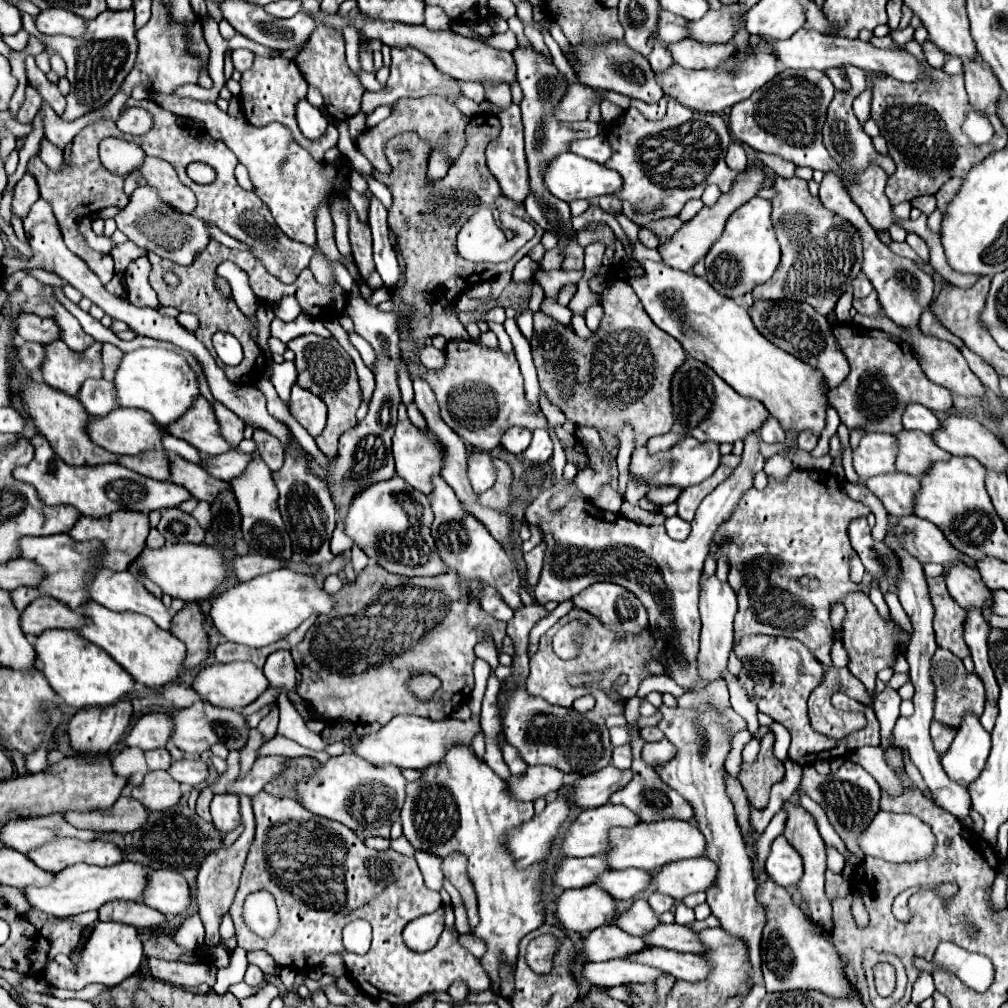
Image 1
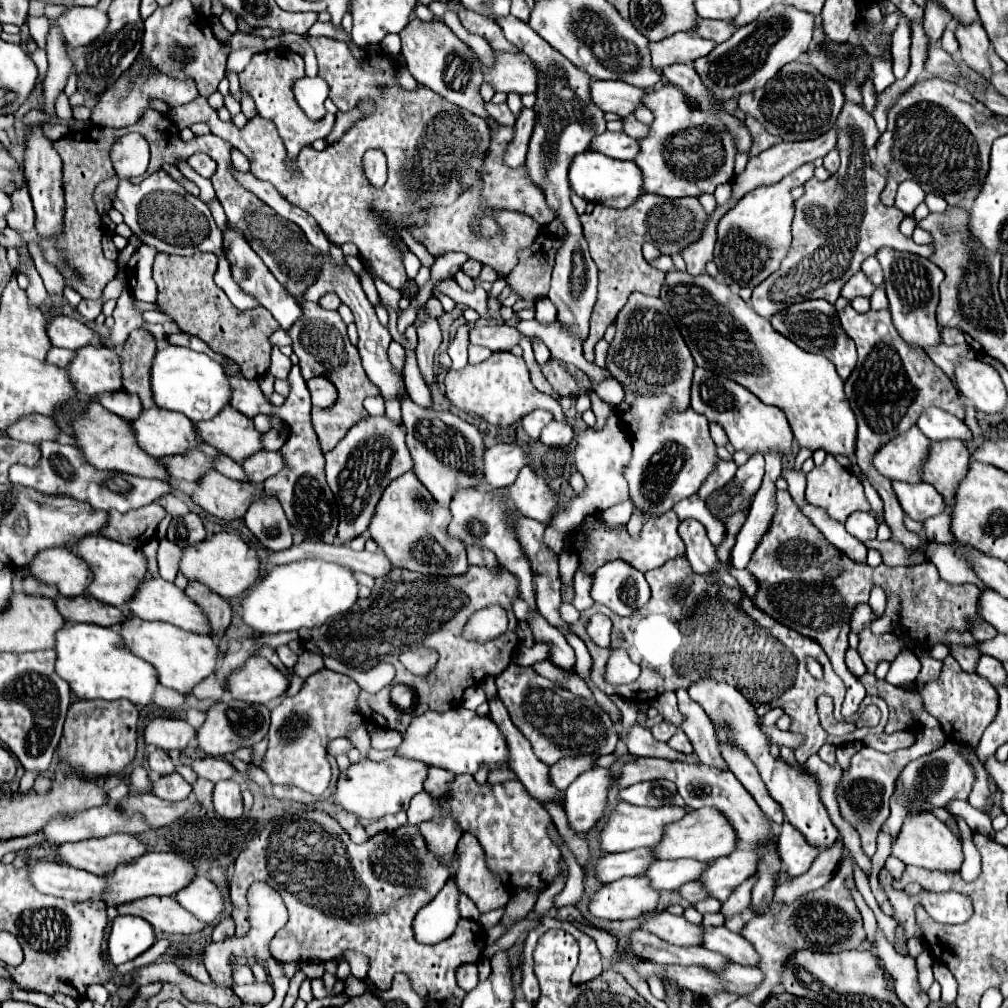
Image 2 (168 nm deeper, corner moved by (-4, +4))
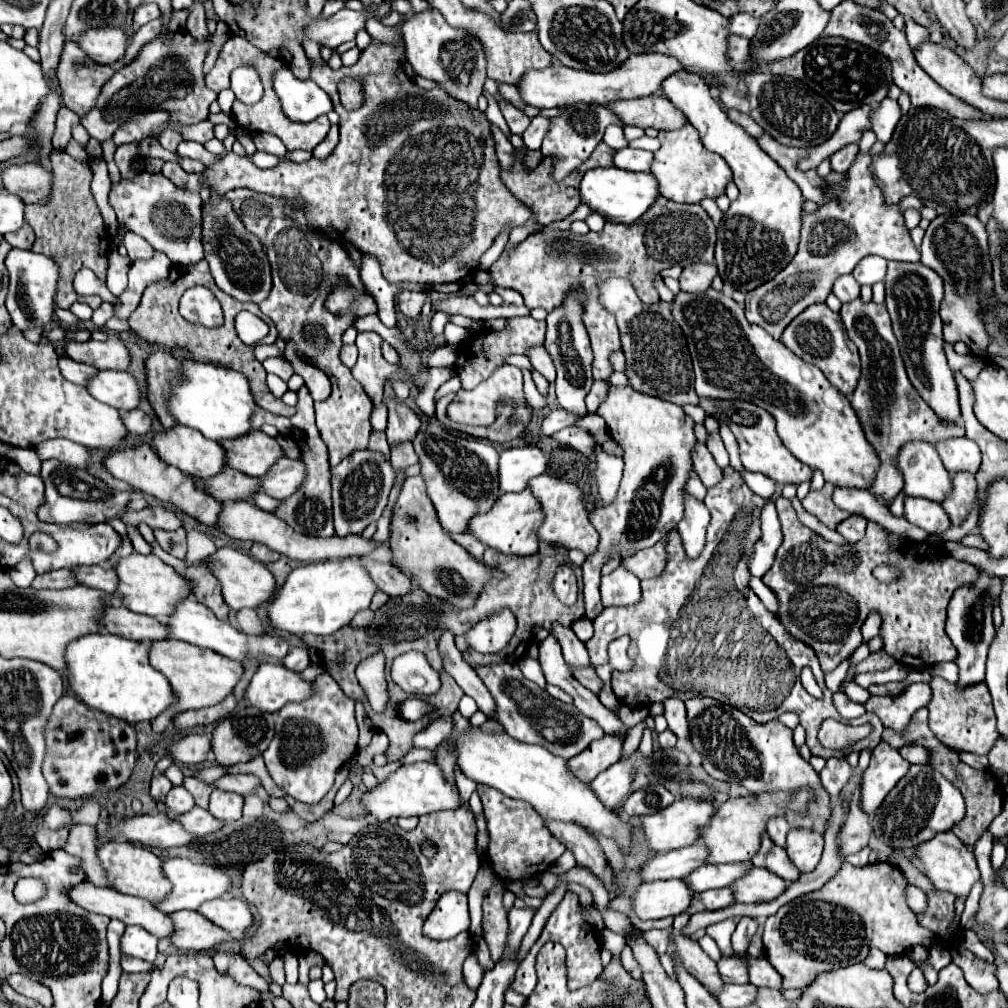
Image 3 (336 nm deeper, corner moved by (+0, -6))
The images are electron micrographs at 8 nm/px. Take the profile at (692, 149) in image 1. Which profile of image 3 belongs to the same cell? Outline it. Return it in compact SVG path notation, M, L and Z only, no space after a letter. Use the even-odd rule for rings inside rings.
M686 125L678 131L660 131L658 139L662 147L654 153L650 171L660 183L662 197L678 203L700 203L704 197L716 199L726 191L726 181L732 181L732 169L726 169L726 161L702 145L692 125Z

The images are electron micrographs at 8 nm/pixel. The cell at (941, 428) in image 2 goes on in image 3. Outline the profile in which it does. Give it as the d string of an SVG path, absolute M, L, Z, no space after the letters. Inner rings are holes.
M956 437L956 439L946 439L934 445L936 451L940 453L944 467L950 473L972 473L976 475L976 471L980 469L980 449L978 445L968 439L968 437Z

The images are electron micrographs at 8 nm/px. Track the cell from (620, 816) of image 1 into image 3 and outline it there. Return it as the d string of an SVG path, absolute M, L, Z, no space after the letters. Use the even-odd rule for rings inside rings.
M682 797L662 809L660 813L644 817L644 835L652 851L672 851L680 847L688 847L700 839L700 829L708 823L708 817L716 813L716 803L708 805L708 801L692 801L692 797Z

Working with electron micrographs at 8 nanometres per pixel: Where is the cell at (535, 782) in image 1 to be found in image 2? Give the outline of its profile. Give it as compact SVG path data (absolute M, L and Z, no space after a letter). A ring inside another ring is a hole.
M572 755L550 765L550 779L556 789L566 789L580 773L588 771L596 755Z

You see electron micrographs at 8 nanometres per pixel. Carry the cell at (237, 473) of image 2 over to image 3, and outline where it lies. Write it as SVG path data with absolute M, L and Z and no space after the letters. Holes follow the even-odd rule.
M260 491L260 493L254 493L254 503L260 507L260 509L264 509L264 511L268 511L268 513L274 513L276 511L276 505L280 503L280 501L276 501L276 499L272 499L272 497L268 497L264 491Z

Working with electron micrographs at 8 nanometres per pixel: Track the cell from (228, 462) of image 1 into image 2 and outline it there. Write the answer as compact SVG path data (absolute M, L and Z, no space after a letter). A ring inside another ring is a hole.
M258 451L256 455L252 455L252 459L244 459L242 469L248 475L248 479L258 485L258 483L264 483L268 477L276 475L282 469L282 465L284 465L284 461L278 451L276 453Z

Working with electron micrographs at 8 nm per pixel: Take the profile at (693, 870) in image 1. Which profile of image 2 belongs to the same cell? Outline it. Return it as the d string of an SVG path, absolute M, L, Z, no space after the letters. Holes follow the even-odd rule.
M738 849L732 851L732 855L710 861L698 881L710 897L724 903L734 887L738 887L744 879L756 875L756 865L758 857L754 851Z

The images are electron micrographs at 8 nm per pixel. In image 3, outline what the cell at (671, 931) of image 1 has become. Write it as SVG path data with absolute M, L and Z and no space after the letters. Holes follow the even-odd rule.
M742 955L742 957L746 957L748 963L750 963L748 973L750 973L750 983L752 985L780 989L780 985L782 985L780 973L776 973L776 969L770 965L770 961L766 957L760 957L760 959L754 959L750 955Z

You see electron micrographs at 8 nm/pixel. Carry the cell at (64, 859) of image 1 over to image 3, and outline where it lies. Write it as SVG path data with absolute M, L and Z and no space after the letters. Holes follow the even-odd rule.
M110 841L98 849L98 859L100 859L102 867L108 871L108 879L112 883L112 887L120 893L142 897L142 899L156 903L156 901L162 901L164 897L168 897L168 893L172 891L172 883L164 877L162 859L144 847L136 847L132 843Z

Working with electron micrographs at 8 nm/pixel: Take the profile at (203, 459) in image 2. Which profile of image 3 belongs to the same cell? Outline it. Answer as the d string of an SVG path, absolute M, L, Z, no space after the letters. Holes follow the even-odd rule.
M232 467L208 479L196 479L196 485L220 501L250 501L252 493L260 491L260 479L248 477Z

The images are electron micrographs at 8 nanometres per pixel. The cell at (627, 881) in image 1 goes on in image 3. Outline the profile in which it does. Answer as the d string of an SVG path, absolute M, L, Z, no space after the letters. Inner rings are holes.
M728 863L728 865L704 865L690 873L684 881L696 891L708 891L708 889L722 889L744 877L748 869L752 869L752 863Z

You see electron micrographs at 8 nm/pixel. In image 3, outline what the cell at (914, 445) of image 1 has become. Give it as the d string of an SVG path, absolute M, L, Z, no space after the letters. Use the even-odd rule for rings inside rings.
M956 473L952 475L952 493L950 497L942 503L944 511L950 515L952 525L962 525L962 521L968 517L974 499L976 499L976 479L970 473Z

